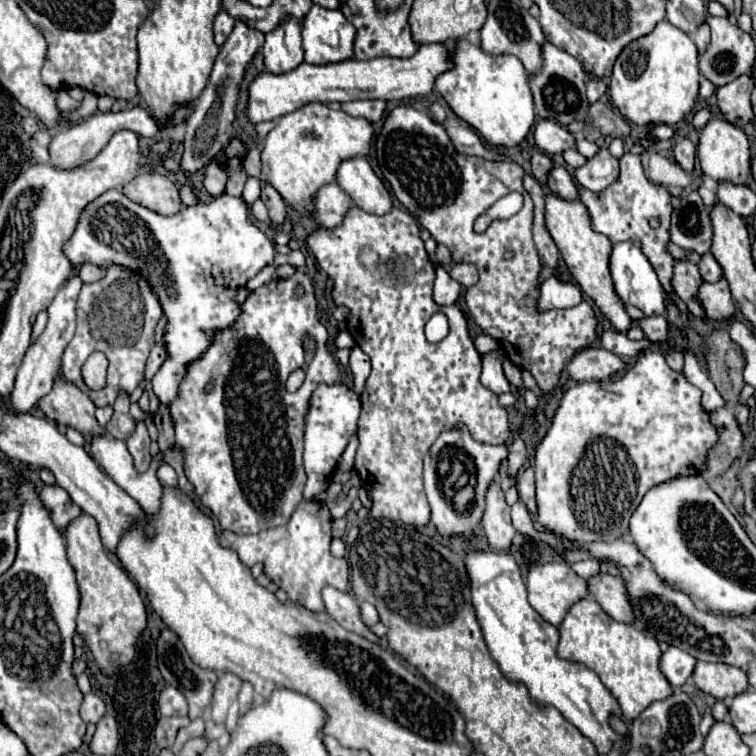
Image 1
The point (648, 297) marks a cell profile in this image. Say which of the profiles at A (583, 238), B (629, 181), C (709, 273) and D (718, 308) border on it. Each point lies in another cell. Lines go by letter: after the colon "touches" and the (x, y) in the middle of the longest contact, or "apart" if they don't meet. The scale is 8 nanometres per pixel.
A: touches (611, 277)
B: touches (647, 259)
C: apart
D: apart

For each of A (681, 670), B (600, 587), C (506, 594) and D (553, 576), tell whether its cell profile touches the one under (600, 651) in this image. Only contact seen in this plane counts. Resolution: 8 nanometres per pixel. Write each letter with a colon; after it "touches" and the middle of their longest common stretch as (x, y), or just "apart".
A: touches (662, 672)
B: touches (606, 612)
C: touches (588, 668)
D: touches (570, 607)

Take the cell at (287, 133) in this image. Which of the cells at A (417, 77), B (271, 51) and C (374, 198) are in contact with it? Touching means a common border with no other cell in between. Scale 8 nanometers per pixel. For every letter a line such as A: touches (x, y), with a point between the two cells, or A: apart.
A: touches (302, 106)
B: apart
C: touches (342, 160)

